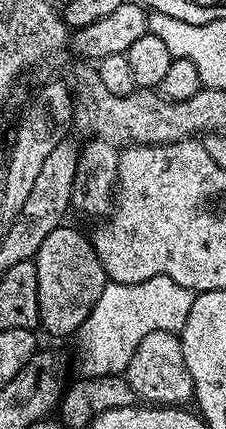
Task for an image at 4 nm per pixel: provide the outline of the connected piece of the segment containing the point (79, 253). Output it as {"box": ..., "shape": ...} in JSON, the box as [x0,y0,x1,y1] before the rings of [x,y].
{"box":[35,226,107,336],"shape":[[[62,226],[43,238],[35,257],[39,280],[39,324],[53,336],[69,336],[78,331],[91,314],[99,294],[103,294],[107,277],[88,235]]]}

